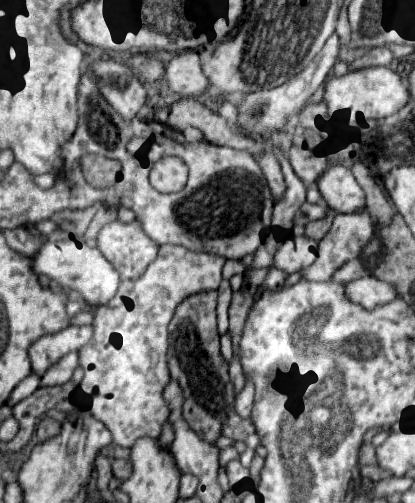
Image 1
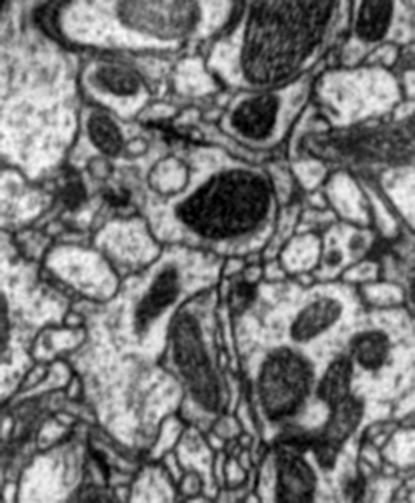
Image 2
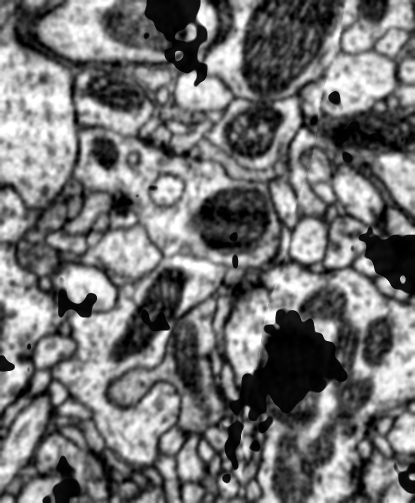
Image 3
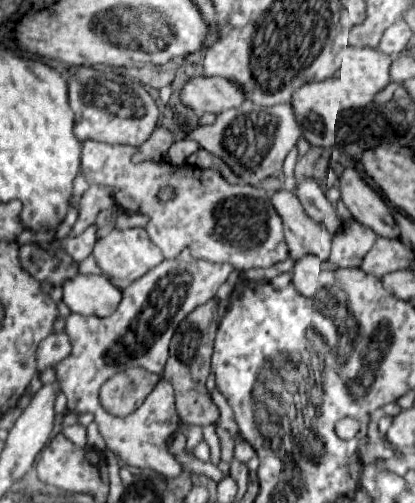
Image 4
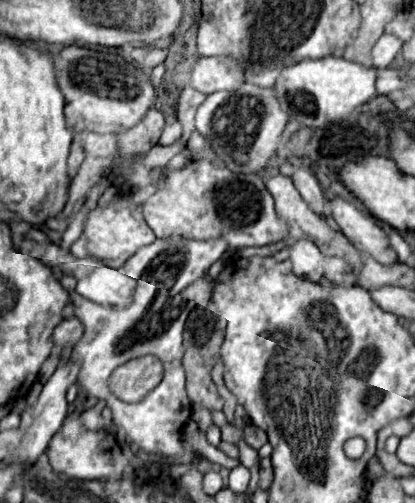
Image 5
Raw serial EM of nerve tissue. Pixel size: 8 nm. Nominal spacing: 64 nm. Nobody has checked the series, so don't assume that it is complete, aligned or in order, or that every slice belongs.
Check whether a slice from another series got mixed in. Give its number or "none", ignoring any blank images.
none

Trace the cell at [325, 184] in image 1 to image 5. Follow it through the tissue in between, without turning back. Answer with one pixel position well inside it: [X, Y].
[361, 232]

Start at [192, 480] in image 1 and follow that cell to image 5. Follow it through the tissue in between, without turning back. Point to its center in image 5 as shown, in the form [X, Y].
[213, 484]

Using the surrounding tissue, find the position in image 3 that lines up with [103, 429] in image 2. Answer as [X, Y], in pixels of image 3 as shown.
[101, 442]

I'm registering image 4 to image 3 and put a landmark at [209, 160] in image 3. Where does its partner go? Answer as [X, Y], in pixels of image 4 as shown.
[209, 163]

